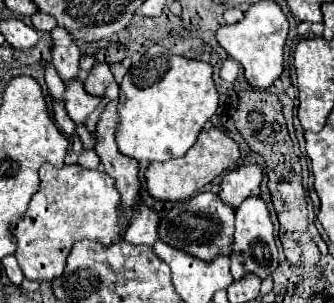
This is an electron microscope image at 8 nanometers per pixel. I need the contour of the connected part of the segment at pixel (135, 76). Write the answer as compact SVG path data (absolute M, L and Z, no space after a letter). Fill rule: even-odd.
M154 45L138 63L132 63L120 83L118 125L114 131L118 151L136 161L170 161L182 157L216 109L218 91L212 81L212 67Z

